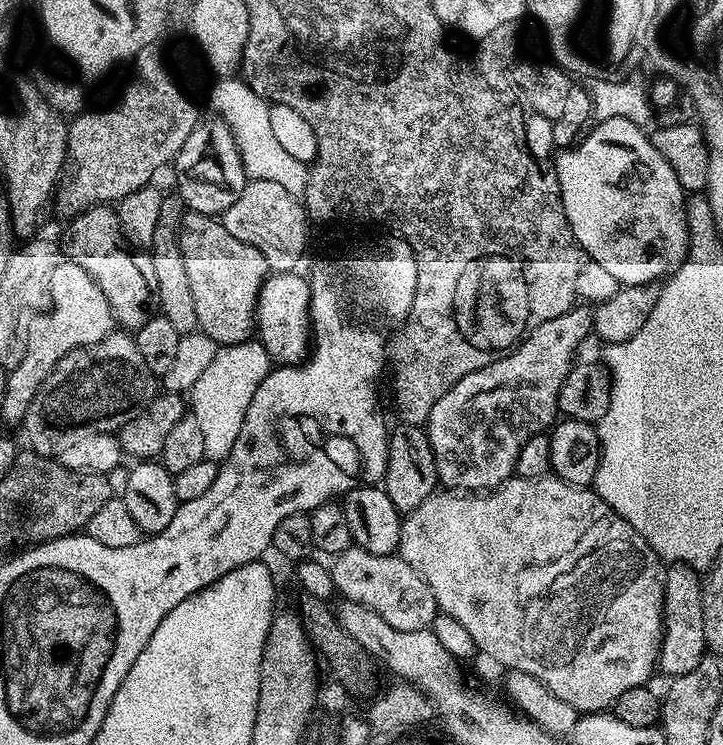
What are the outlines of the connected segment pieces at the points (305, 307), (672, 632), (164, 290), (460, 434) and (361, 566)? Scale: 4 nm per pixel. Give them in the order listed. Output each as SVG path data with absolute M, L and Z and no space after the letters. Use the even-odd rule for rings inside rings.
M299 271L277 272L269 275L264 282L264 289L260 291L260 297L256 303L256 328L258 339L263 344L268 355L277 365L287 366L299 364L310 352L310 313L312 310L312 291L308 285L307 275L299 276Z
M669 563L667 565L664 574L664 637L660 643L660 663L658 668L661 673L664 671L668 678L690 674L690 670L694 670L694 666L698 666L698 662L702 662L702 658L706 655L706 634L702 631L703 593L702 576L697 569L688 564Z
M165 195L162 210L158 213L158 226L154 230L154 238L150 245L154 275L158 277L159 315L170 318L174 330L178 330L181 334L195 332L200 326L198 309L194 306L194 290L190 290L190 274L186 270L186 258L182 258L180 245L180 229L185 215L184 202L179 195Z
M580 302L566 314L542 322L501 360L466 374L434 402L426 431L436 463L436 479L445 489L483 494L512 479L522 446L530 438L547 433L557 419L562 382L574 367L580 343L593 335L592 313L587 303Z
M353 546L331 563L332 581L343 599L369 607L398 630L431 629L438 614L434 594L428 583L398 554L379 556Z

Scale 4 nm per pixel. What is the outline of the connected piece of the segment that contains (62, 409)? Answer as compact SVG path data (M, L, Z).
M113 331L98 342L70 350L42 382L22 421L22 429L28 435L27 447L39 456L52 456L65 426L87 426L115 433L146 412L157 392L157 377L146 366L142 354L138 354L135 339L123 331Z

